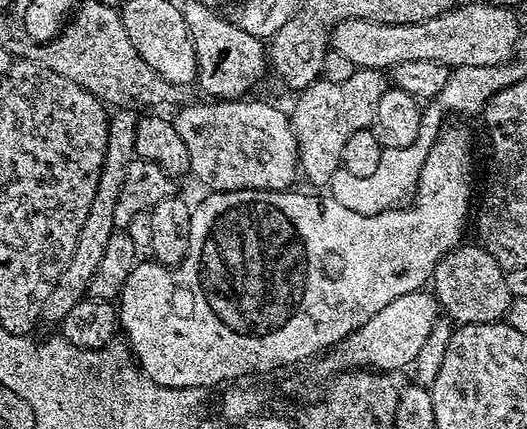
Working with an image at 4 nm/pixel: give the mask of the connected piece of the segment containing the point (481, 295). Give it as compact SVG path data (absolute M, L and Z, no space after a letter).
M464 242L441 257L433 276L433 294L439 300L442 314L452 324L497 323L511 308L509 285L505 285L507 272L482 245L472 243Z

